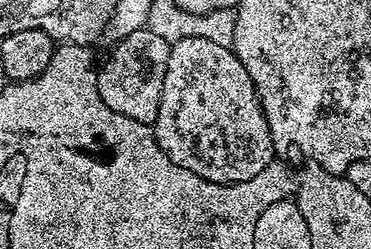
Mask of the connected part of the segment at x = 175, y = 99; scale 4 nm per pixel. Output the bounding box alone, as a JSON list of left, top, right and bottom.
[151,38,274,186]

